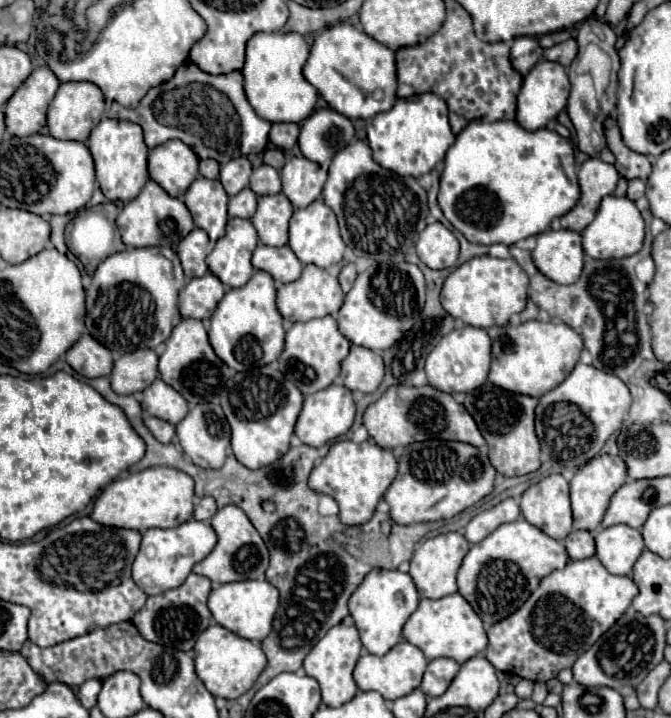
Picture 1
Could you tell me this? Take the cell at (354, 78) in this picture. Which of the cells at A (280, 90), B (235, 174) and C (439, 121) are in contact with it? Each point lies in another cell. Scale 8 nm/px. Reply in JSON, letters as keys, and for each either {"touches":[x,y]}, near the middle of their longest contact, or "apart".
{"A":{"touches":[303,73]},"B":"apart","C":{"touches":[383,111]}}

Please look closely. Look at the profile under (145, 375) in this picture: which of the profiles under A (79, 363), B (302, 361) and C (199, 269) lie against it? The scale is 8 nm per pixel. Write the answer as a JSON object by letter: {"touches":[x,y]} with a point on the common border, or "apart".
{"A":{"touches":[112,366]},"B":"apart","C":"apart"}

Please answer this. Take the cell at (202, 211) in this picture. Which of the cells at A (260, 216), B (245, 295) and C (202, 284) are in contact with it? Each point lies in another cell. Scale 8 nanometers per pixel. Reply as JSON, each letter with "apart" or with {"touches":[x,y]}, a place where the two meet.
{"A":"apart","B":"apart","C":"apart"}

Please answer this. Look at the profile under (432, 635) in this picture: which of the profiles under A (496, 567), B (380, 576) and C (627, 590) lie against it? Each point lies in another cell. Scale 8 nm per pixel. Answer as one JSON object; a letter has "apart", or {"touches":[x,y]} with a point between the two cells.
{"A":{"touches":[473,609]},"B":{"touches":[409,617]},"C":{"touches":[488,640]}}

